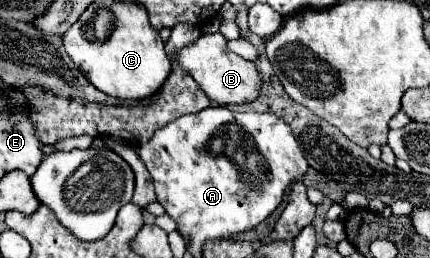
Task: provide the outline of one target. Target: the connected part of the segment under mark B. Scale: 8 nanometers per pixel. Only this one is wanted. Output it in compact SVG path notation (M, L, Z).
M201 35L195 43L185 45L173 55L173 61L183 67L187 75L191 75L205 95L217 103L247 103L251 101L261 89L261 75L251 61L245 61L239 55L205 55L205 35Z

